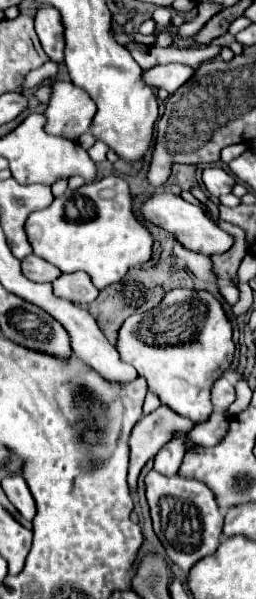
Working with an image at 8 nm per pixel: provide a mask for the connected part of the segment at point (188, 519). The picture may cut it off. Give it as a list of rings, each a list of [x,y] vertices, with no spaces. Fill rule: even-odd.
[[[149,471],[145,477],[147,485],[147,501],[151,507],[153,529],[163,543],[167,557],[181,569],[189,571],[199,559],[211,555],[221,539],[223,529],[223,513],[217,507],[213,491],[197,479],[175,477],[167,479],[157,471]]]

